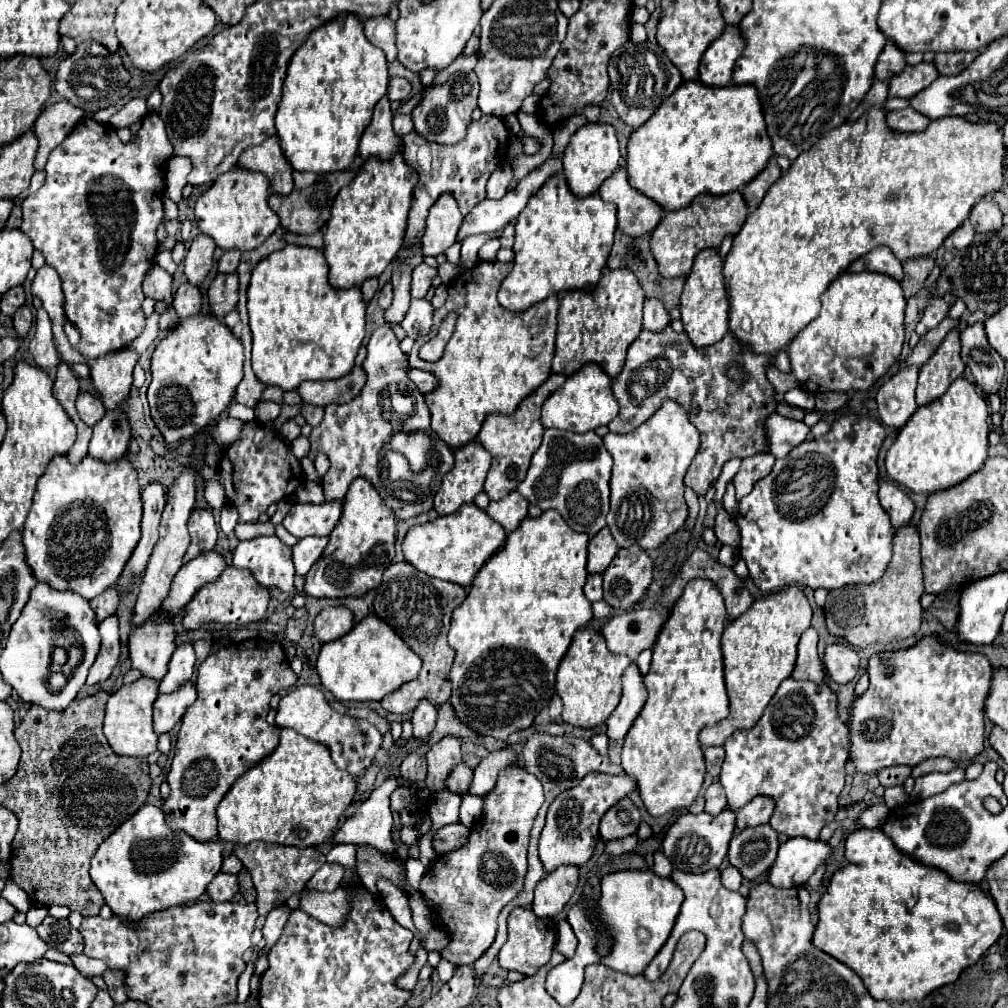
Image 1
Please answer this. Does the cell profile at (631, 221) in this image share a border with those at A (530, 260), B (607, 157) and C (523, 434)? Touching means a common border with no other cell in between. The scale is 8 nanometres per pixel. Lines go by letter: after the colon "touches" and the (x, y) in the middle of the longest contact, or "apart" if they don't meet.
A: touches (614, 206)
B: touches (608, 177)
C: apart

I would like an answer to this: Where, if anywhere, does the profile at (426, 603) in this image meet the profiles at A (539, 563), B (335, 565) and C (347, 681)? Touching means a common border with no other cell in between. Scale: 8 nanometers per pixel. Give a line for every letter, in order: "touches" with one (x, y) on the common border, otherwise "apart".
A: touches (451, 646)
B: touches (382, 576)
C: touches (411, 649)

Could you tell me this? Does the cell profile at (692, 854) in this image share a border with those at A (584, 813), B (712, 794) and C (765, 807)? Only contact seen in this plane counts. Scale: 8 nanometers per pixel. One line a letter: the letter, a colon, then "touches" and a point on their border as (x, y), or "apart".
A: apart
B: touches (714, 815)
C: touches (734, 821)

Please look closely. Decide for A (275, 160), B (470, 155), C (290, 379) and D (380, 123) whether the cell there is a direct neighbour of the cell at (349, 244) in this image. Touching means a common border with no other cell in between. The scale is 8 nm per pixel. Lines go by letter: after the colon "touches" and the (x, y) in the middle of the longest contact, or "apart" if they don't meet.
A: apart
B: touches (411, 194)
C: touches (327, 276)
D: touches (382, 159)

